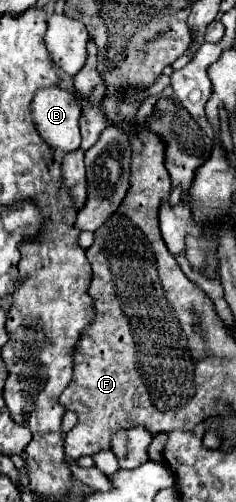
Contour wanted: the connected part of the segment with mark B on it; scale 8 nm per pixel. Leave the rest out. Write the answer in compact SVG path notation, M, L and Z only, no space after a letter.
M58 86L36 90L36 94L30 102L30 110L32 110L32 118L34 118L34 124L36 124L36 130L42 138L42 142L46 142L48 148L56 156L78 150L78 146L80 146L80 128L78 128L80 106L78 106L78 100L72 92L66 92Z

